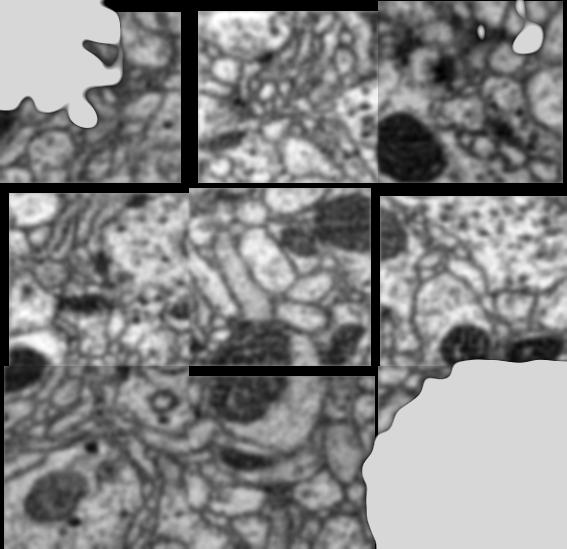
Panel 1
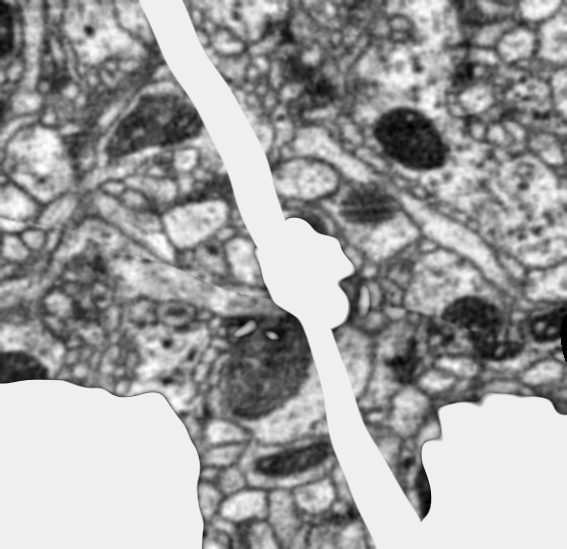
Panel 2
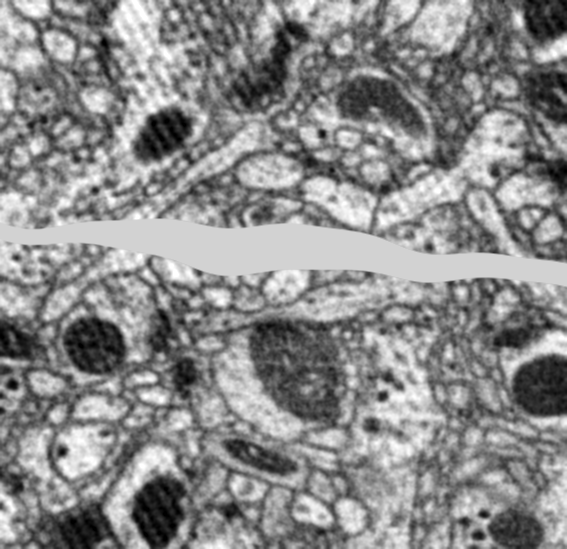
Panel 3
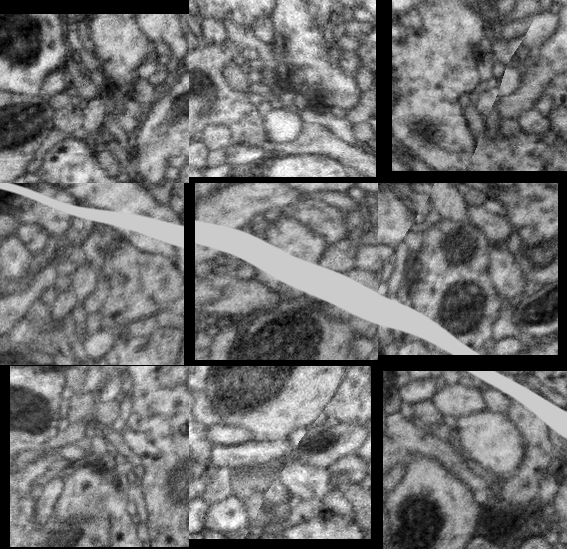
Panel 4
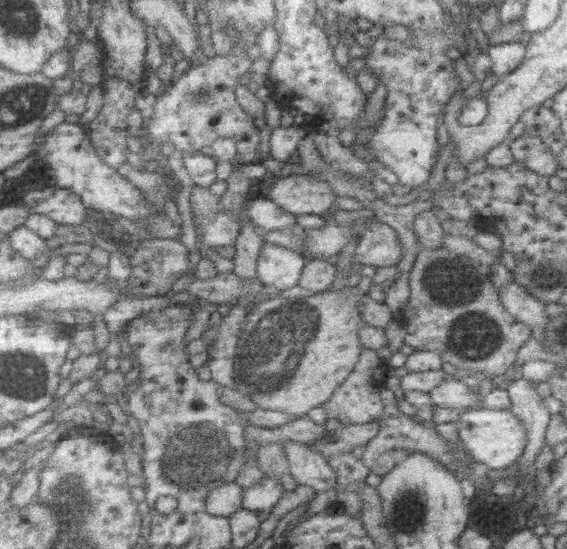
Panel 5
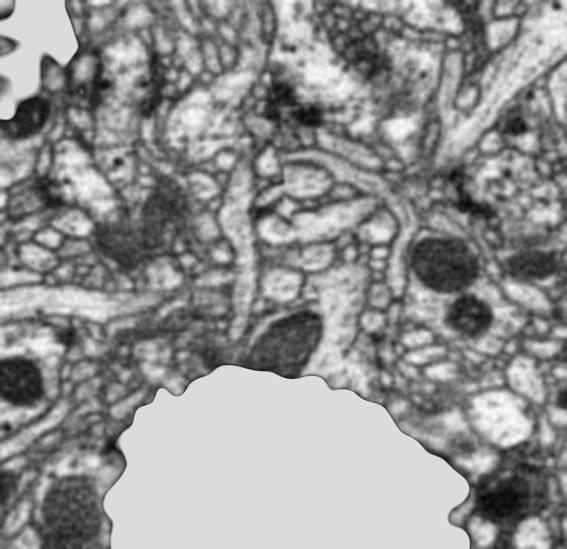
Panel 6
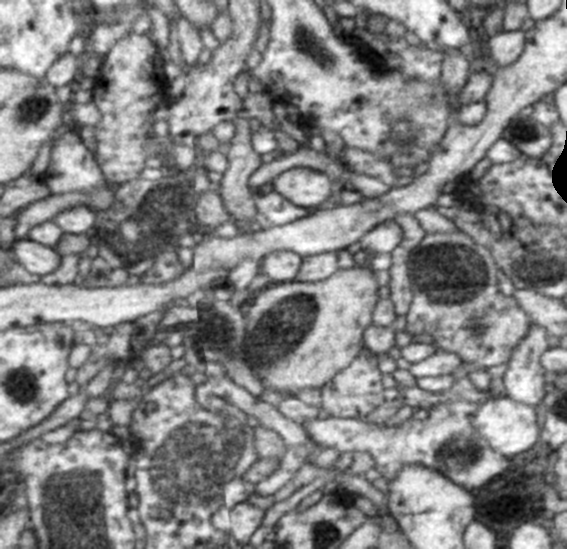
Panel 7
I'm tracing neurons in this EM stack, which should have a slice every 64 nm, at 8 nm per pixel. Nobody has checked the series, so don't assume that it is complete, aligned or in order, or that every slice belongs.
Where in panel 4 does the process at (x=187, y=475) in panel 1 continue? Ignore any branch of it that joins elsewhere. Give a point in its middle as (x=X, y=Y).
(x=191, y=516)

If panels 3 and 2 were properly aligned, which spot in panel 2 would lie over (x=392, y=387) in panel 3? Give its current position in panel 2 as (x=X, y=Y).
(x=174, y=381)

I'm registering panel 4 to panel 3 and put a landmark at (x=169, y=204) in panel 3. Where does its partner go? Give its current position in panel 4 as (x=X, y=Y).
(x=408, y=202)

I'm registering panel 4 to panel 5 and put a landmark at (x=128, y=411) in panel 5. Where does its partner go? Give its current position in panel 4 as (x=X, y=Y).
(x=127, y=438)

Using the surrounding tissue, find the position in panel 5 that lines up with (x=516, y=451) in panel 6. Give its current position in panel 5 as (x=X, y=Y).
(x=513, y=468)

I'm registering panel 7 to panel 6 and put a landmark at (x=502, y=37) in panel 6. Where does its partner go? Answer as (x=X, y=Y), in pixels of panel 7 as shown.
(x=507, y=53)

